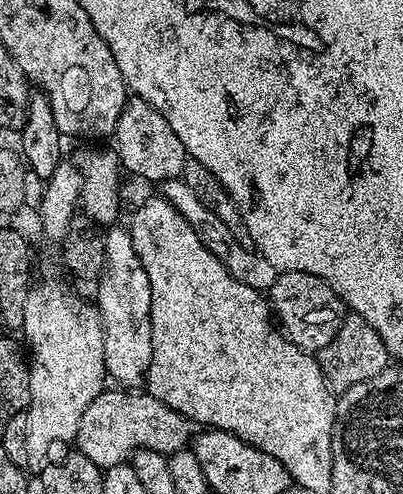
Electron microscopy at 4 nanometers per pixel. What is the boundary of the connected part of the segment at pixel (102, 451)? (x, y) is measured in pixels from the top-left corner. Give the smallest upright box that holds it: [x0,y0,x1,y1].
[76,389,192,469]

